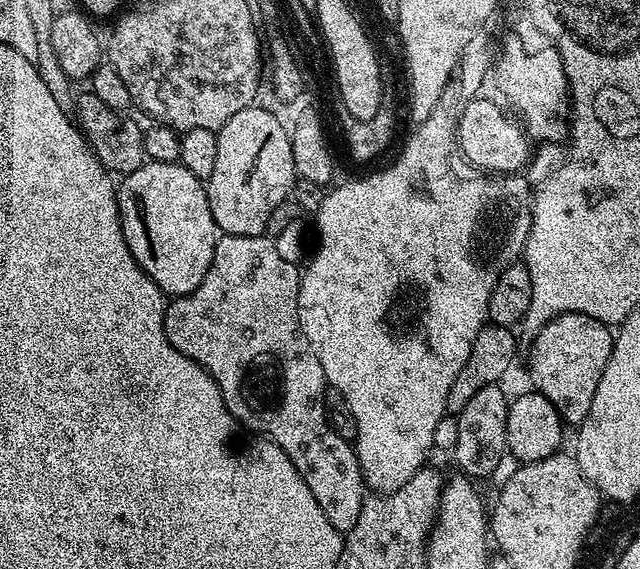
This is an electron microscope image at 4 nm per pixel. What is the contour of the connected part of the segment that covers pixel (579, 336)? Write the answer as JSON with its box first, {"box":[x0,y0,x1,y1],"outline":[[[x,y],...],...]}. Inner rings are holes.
{"box":[528,312,614,426],"outline":[[[567,312],[555,316],[537,336],[531,337],[532,349],[528,352],[528,376],[532,379],[531,387],[551,402],[565,425],[579,426],[590,414],[594,393],[598,391],[598,382],[602,379],[602,370],[606,370],[606,362],[612,353],[613,339],[614,332],[609,325],[581,312]]]}

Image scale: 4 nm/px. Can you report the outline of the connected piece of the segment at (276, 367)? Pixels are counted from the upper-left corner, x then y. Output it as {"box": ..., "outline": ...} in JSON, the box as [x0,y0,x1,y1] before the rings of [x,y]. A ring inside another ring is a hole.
{"box":[164,235,366,534],"outline":[[[221,235],[214,246],[214,258],[206,278],[190,294],[177,296],[167,301],[164,309],[166,338],[186,358],[202,366],[212,375],[222,390],[222,398],[230,414],[240,421],[245,429],[263,434],[273,440],[294,462],[302,482],[310,486],[310,494],[318,498],[322,514],[330,518],[330,526],[347,534],[366,499],[366,485],[356,449],[349,441],[338,435],[330,423],[324,406],[326,381],[320,365],[317,349],[308,345],[300,333],[302,321],[298,294],[300,293],[301,269],[286,262],[278,254],[275,239],[267,235],[229,236]]]}

